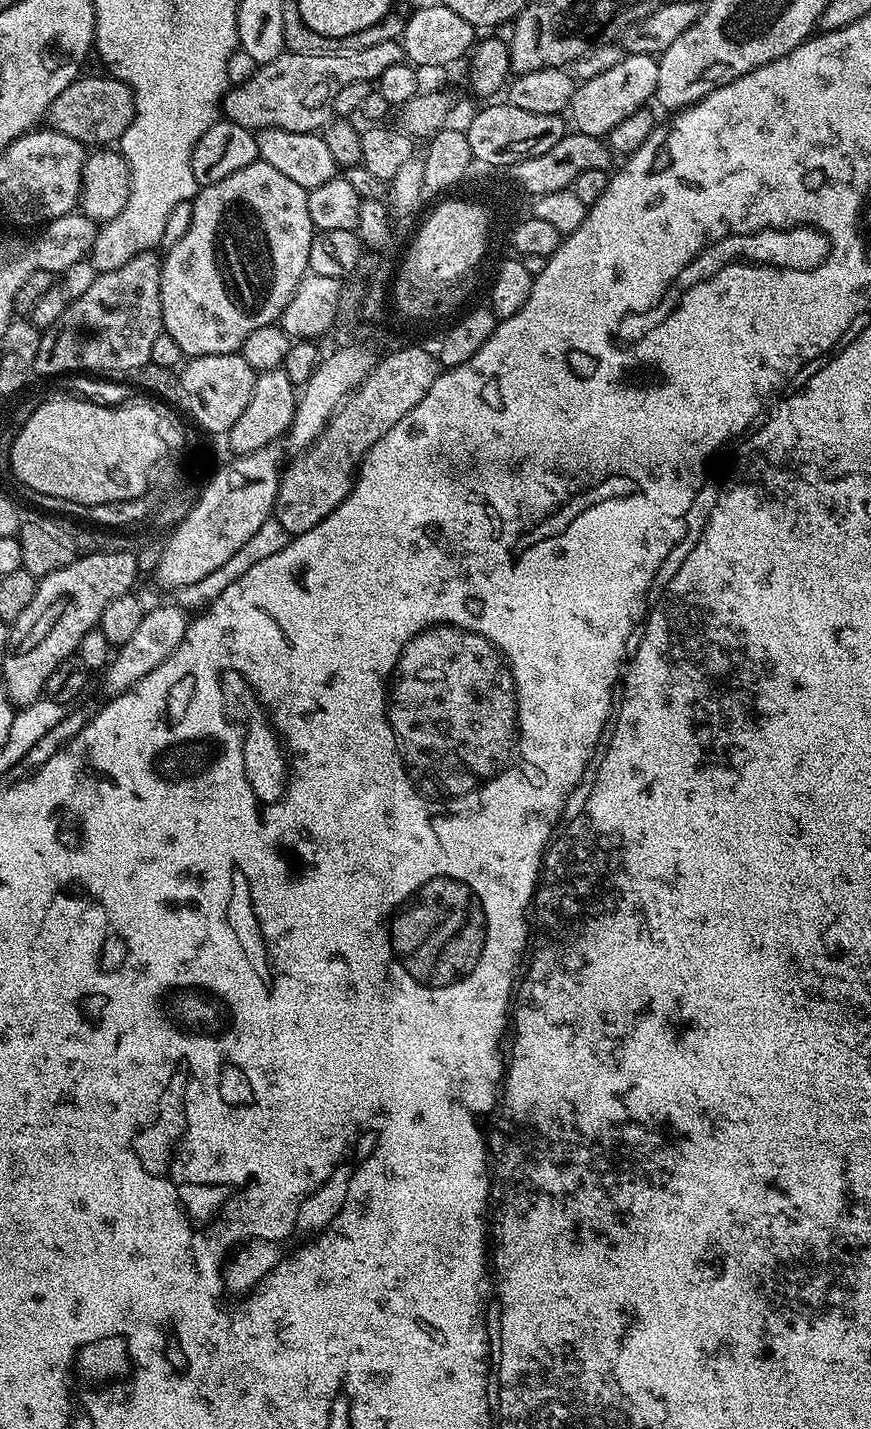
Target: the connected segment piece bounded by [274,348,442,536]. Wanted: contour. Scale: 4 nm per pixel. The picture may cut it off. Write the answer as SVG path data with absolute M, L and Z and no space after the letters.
M400 348L392 352L388 357L377 359L372 372L364 379L359 388L340 405L340 409L328 420L328 424L322 430L322 434L308 448L299 453L300 456L292 465L289 463L283 469L280 477L280 485L276 491L276 506L274 519L282 522L282 526L292 536L301 536L306 530L318 526L322 518L326 518L338 507L350 494L352 484L356 480L356 473L360 471L360 463L365 454L398 422L403 416L408 416L426 398L430 386L440 376L442 365L435 355L432 356L424 348Z

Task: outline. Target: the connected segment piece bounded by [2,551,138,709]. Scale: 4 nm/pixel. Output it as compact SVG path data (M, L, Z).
M127 551L90 552L70 562L70 566L62 566L62 570L54 570L39 577L30 606L26 606L26 610L22 610L22 614L18 614L18 618L11 621L8 634L10 651L8 657L2 661L2 682L17 709L22 709L44 696L44 684L50 674L54 674L56 667L75 653L78 642L82 642L82 634L99 625L102 610L106 610L106 606L110 606L114 598L132 592L137 587L136 576L138 577L137 557Z

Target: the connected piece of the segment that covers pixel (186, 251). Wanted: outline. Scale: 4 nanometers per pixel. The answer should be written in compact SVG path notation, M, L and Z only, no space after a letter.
M265 160L222 178L222 182L205 184L191 201L192 217L188 229L163 257L160 266L160 301L164 331L182 346L185 357L239 353L254 330L279 321L282 310L294 298L294 290L309 275L308 259L314 229L310 222L309 189L298 186L274 170Z

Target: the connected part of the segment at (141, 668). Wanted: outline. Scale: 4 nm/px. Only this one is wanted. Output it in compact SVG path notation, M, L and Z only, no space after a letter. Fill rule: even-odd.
M162 602L157 608L147 609L142 623L138 625L138 631L127 642L115 649L112 659L103 669L102 675L104 675L104 688L108 691L107 695L120 696L126 690L130 690L130 686L146 678L150 670L162 666L162 662L166 662L166 658L170 658L170 654L174 654L174 650L182 642L189 623L189 613L175 602L169 602L169 604Z

